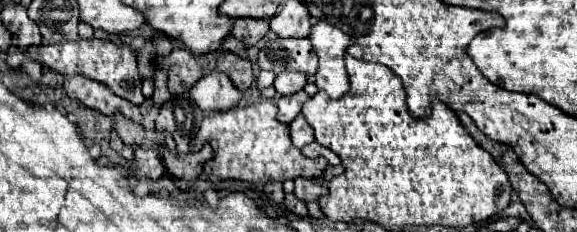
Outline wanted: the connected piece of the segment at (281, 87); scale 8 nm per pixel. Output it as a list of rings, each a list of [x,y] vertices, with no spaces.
[[[281,73],[275,79],[275,89],[279,95],[293,95],[297,91],[301,91],[307,83],[307,75],[301,73]]]

